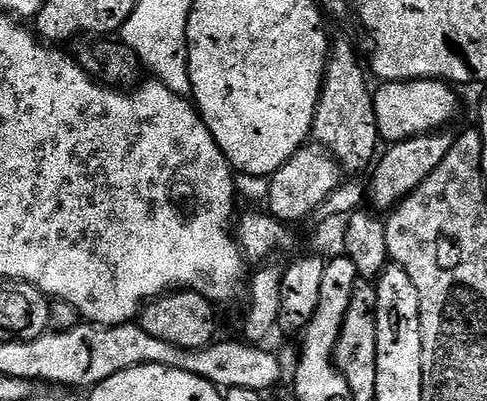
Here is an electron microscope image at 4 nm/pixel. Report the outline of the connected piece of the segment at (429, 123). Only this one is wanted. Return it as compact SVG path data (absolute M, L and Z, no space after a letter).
M439 80L386 81L374 91L374 113L377 114L379 137L386 143L399 143L410 136L438 131L457 112L456 92Z

